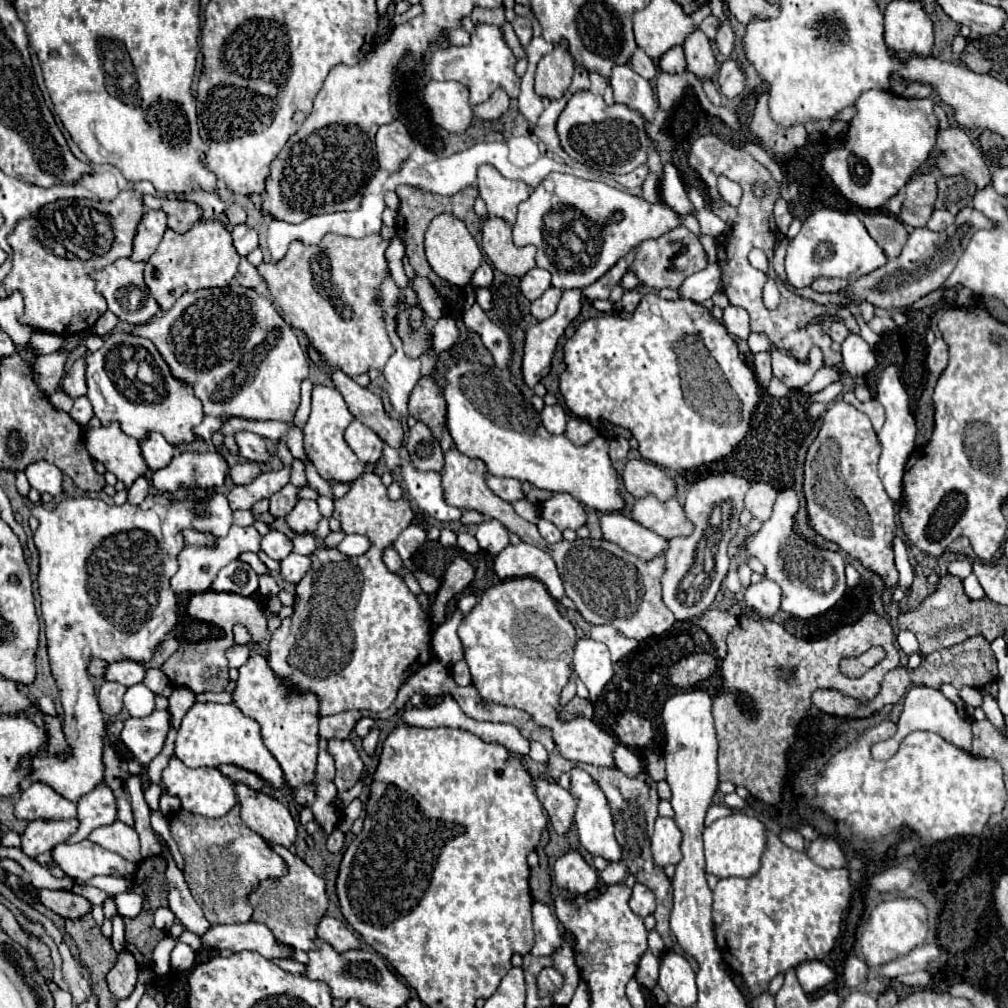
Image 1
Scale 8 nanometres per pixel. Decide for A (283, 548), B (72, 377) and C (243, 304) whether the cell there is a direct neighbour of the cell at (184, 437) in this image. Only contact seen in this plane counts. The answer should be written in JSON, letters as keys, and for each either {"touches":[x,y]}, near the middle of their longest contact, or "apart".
{"A":"apart","B":{"touches":[85,374]},"C":{"touches":[175,377]}}

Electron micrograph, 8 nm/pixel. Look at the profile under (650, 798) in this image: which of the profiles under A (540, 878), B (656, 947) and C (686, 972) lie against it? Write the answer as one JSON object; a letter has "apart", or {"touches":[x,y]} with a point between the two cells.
{"A":"apart","B":{"touches":[662,938]},"C":{"touches":[677,953]}}

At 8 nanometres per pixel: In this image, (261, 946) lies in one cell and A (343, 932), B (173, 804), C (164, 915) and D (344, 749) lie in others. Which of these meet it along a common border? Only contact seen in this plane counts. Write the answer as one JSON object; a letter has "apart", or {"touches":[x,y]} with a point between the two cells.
{"A":"apart","B":"apart","C":"apart","D":"apart"}

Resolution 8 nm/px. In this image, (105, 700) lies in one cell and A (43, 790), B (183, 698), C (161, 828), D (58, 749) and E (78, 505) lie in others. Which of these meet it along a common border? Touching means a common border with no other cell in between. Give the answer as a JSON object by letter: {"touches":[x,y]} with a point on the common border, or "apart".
{"A":"apart","B":"apart","C":"apart","D":"apart","E":{"touches":[100,706]}}

